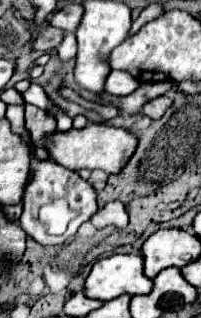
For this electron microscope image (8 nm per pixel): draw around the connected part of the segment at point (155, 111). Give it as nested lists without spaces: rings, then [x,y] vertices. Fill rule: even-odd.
[[[159,96],[159,98],[153,98],[151,102],[147,102],[145,106],[143,106],[143,114],[145,116],[149,116],[149,118],[161,118],[161,114],[163,112],[167,112],[167,108],[171,106],[171,102],[173,102],[173,98],[171,96]]]

